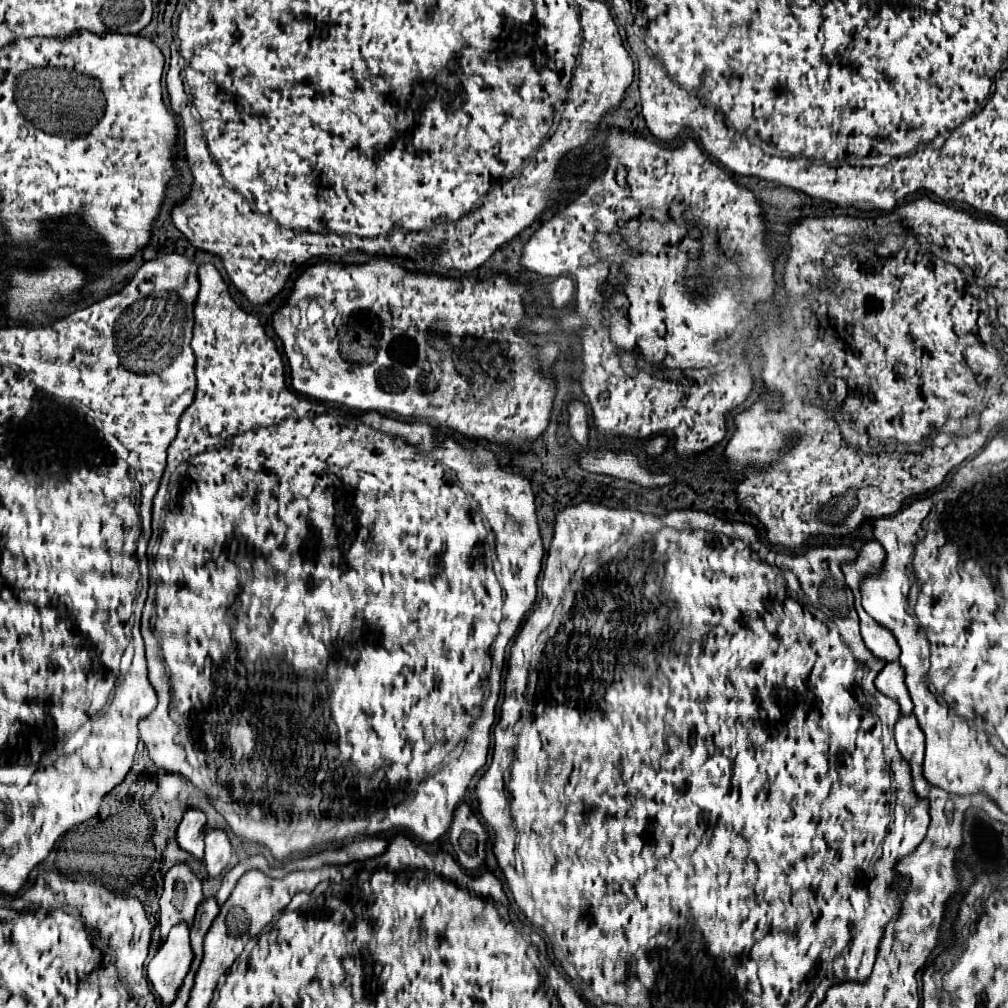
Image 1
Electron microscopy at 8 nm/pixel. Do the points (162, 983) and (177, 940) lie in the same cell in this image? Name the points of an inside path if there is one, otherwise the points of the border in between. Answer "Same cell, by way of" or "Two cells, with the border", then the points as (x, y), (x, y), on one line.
Same cell, by way of (159, 981)

